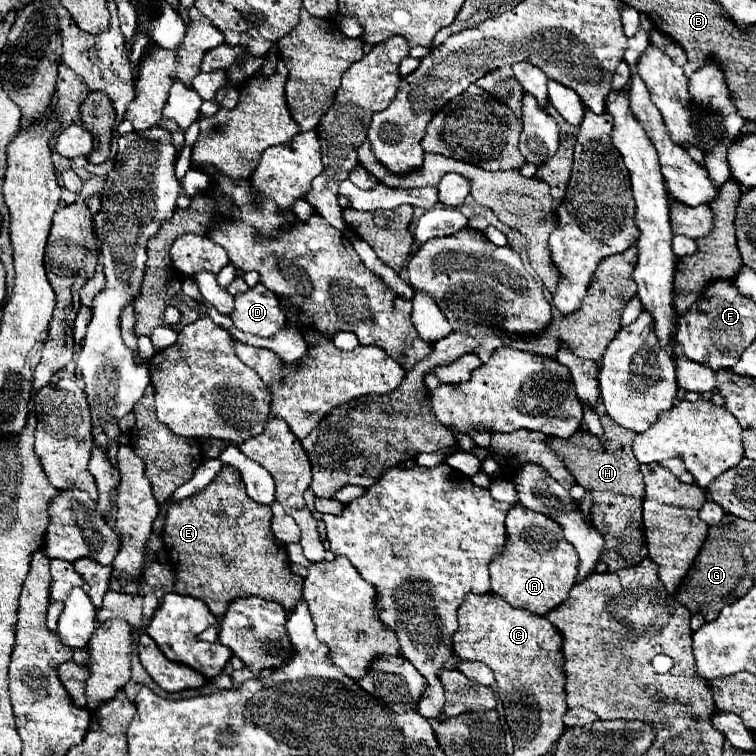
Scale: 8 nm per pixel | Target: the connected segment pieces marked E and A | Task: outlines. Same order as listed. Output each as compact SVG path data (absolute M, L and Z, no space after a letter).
M228 465L206 489L174 503L168 509L162 541L176 575L176 593L204 601L216 617L226 613L232 599L248 595L278 601L286 611L294 611L302 577L290 571L286 547L274 537L270 521L270 507L252 501L244 491L240 473Z
M514 505L506 515L506 547L488 569L494 593L512 607L544 615L568 599L568 591L578 575L578 555L562 537L562 527L556 521L524 505Z

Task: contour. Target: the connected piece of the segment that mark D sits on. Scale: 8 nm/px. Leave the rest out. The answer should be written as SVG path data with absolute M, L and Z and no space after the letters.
M260 283L250 287L246 293L236 295L232 319L238 329L258 337L272 337L286 323L278 297Z

